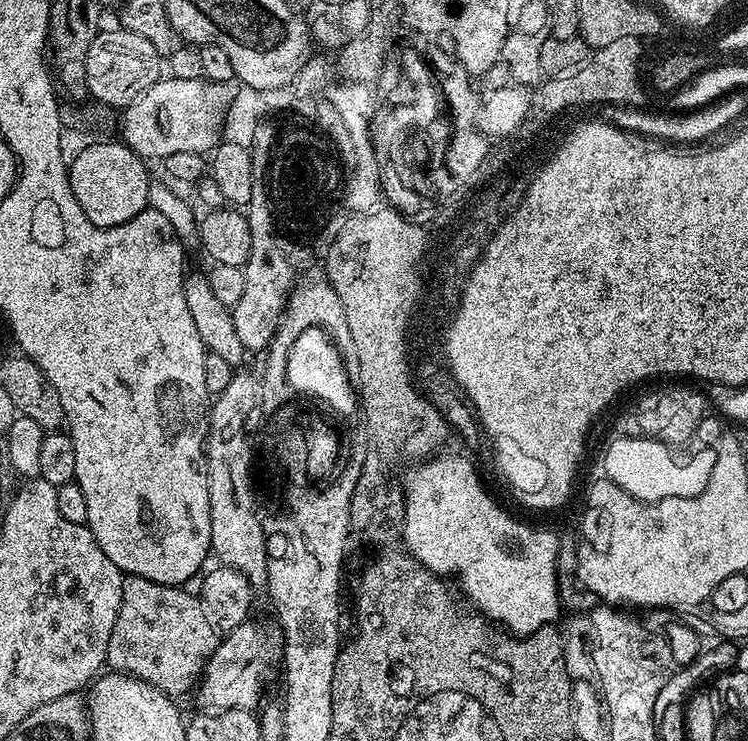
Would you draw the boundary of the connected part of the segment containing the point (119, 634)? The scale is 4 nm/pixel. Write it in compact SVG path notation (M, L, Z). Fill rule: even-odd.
M125 575L124 585L122 586L122 602L120 603L120 609L118 610L118 618L114 622L114 630L110 634L110 642L108 643L108 659L106 661L106 664L109 669L112 669L113 671L123 672L125 675L132 675L139 680L144 680L148 684L154 685L158 691L165 692L166 695L173 698L180 698L180 695L186 693L189 689L190 689L189 690L190 692L199 683L199 680L203 672L200 669L198 669L198 662L200 662L202 658L206 658L206 654L204 654L204 652L208 652L208 650L211 650L211 652L214 653L220 641L220 636L219 636L218 631L212 626L212 624L210 624L210 621L208 621L206 614L204 614L204 608L202 606L202 602L200 601L199 597L193 591L192 593L184 592L184 591L188 591L188 590L185 590L183 587L180 587L180 586L173 586L170 584L159 584L158 582L154 582L153 580L147 580L146 578L142 578L141 576Z

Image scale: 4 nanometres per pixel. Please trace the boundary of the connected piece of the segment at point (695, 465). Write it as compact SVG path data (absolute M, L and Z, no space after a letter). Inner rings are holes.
M615 437L604 454L603 475L640 501L697 496L706 488L710 475L713 474L714 463L717 461L715 447L709 446L696 451L684 464L674 460L670 452L669 445L653 437Z

